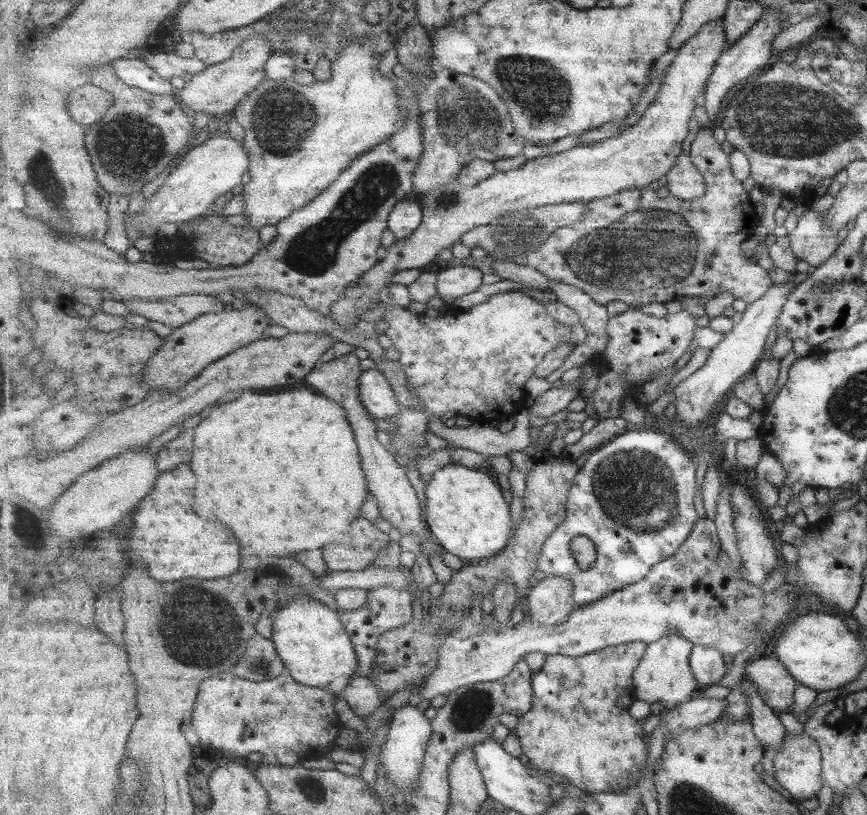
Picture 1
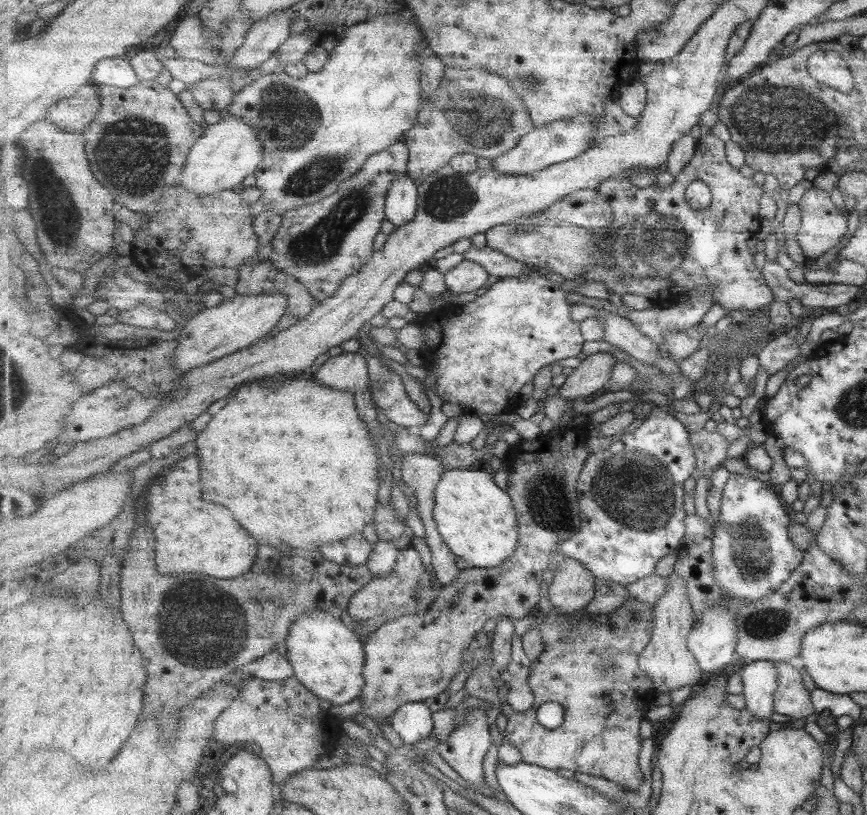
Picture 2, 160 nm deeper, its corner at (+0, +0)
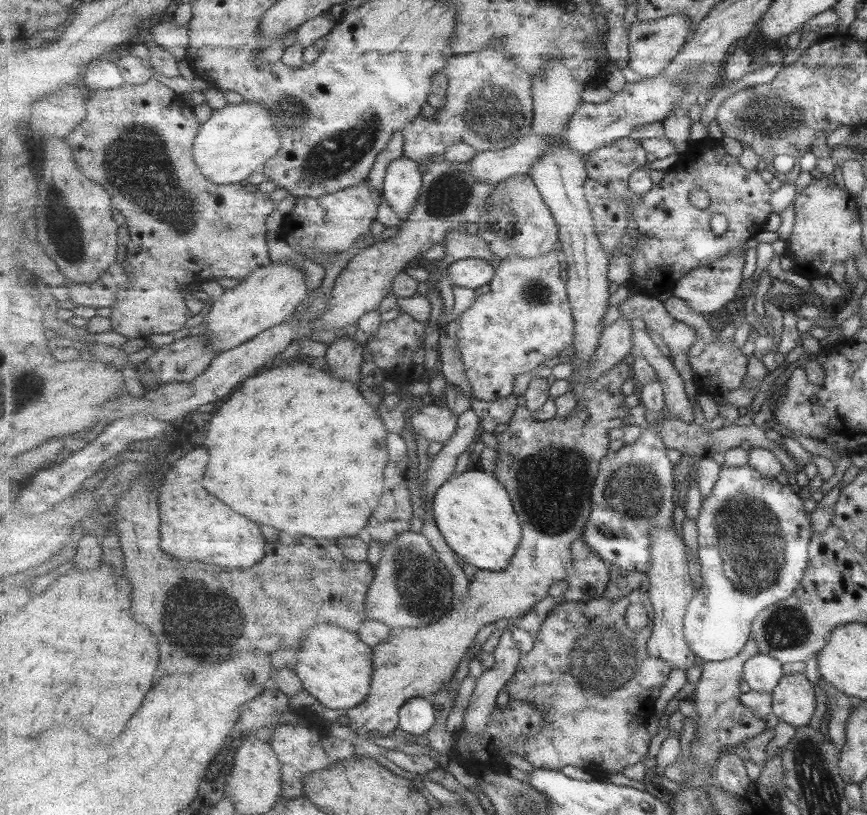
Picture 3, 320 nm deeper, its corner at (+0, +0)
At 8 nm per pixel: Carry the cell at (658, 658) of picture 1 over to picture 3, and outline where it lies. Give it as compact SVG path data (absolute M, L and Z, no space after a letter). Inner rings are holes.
M655 528L651 536L651 560L653 566L647 573L649 576L650 599L654 612L654 632L650 639L649 653L654 658L667 661L672 668L687 669L700 664L701 661L687 644L685 624L686 612L690 602L696 597L697 591L690 572L690 560L683 538L677 534L677 528Z

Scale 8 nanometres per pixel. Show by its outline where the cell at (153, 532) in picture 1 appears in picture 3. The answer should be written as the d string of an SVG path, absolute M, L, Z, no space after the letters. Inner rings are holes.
M197 448L189 456L181 456L167 471L161 498L161 548L177 558L213 562L223 568L256 566L265 558L267 538L263 536L259 524L237 514L233 508L203 488L201 482L205 478L209 460L209 452L205 448Z

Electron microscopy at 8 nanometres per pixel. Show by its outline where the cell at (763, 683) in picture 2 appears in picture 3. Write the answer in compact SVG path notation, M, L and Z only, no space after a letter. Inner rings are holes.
M759 654L745 663L744 680L756 691L771 691L784 677L783 663L767 654Z

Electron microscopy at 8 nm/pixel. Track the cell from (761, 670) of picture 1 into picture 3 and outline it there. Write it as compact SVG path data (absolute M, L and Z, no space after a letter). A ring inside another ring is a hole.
M805 672L795 676L784 675L773 694L773 713L780 721L788 722L797 729L807 726L815 710L815 696Z

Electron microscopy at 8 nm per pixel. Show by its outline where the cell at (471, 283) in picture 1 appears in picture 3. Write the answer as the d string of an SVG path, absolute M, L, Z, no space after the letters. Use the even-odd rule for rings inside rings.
M470 258L454 262L448 268L448 272L451 281L456 286L483 291L495 278L496 267L493 261L484 258Z

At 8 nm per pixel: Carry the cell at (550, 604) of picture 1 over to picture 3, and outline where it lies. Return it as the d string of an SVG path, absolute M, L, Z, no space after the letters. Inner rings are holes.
M583 537L574 543L574 564L566 582L569 590L564 594L567 601L589 602L603 597L607 591L611 565L591 546L583 542Z

